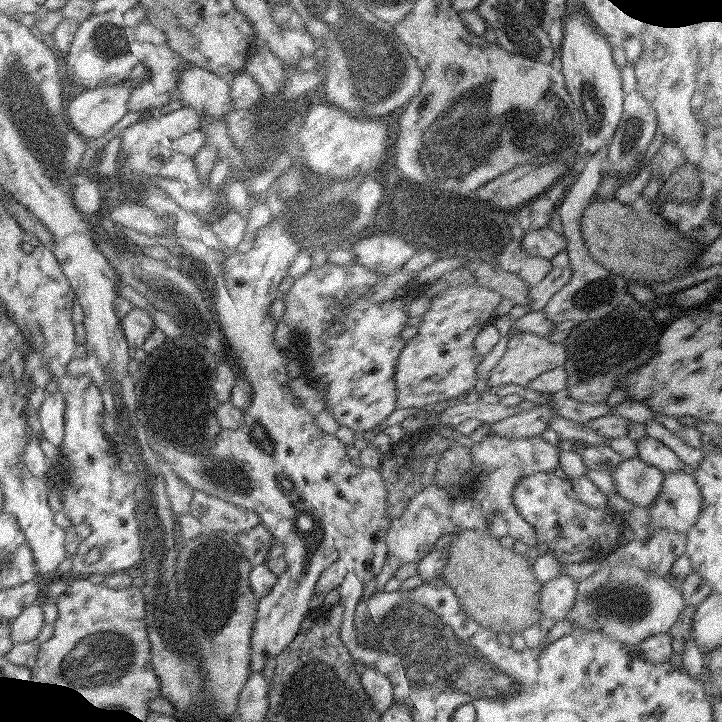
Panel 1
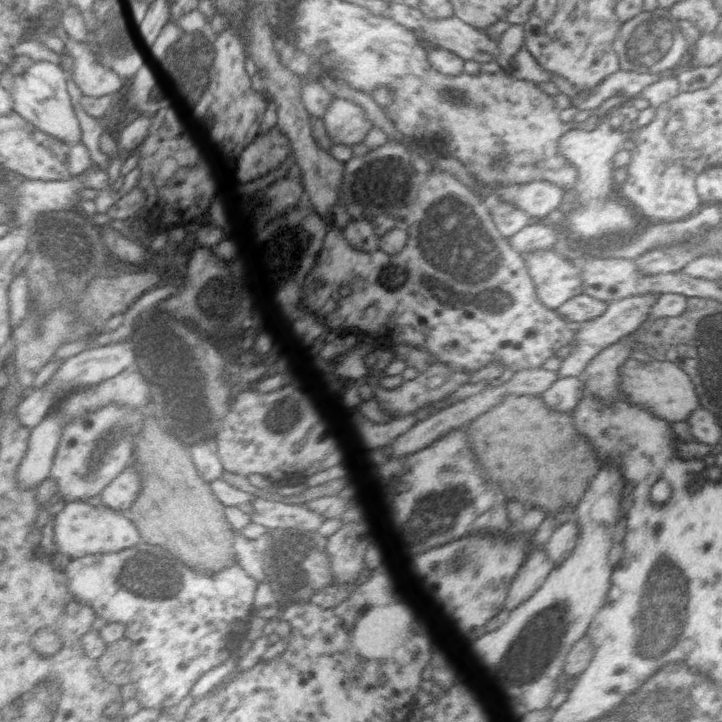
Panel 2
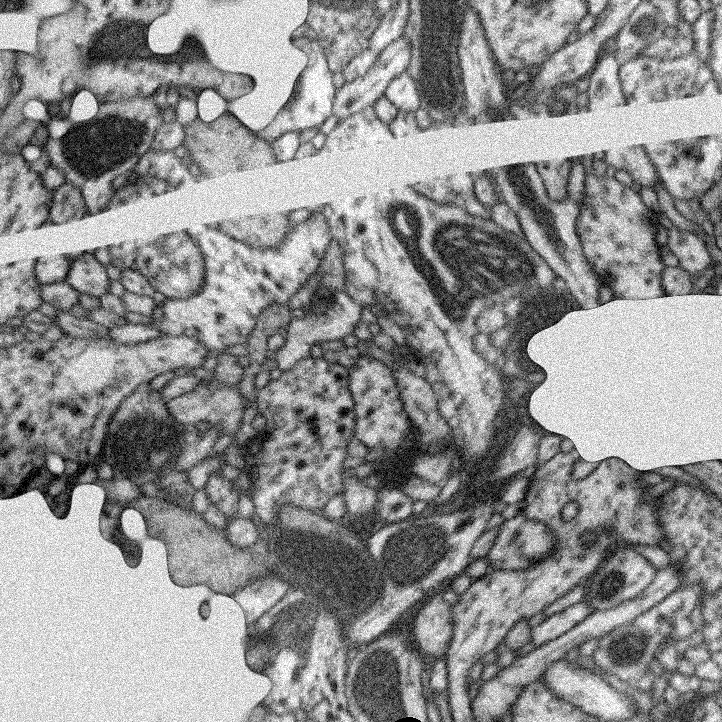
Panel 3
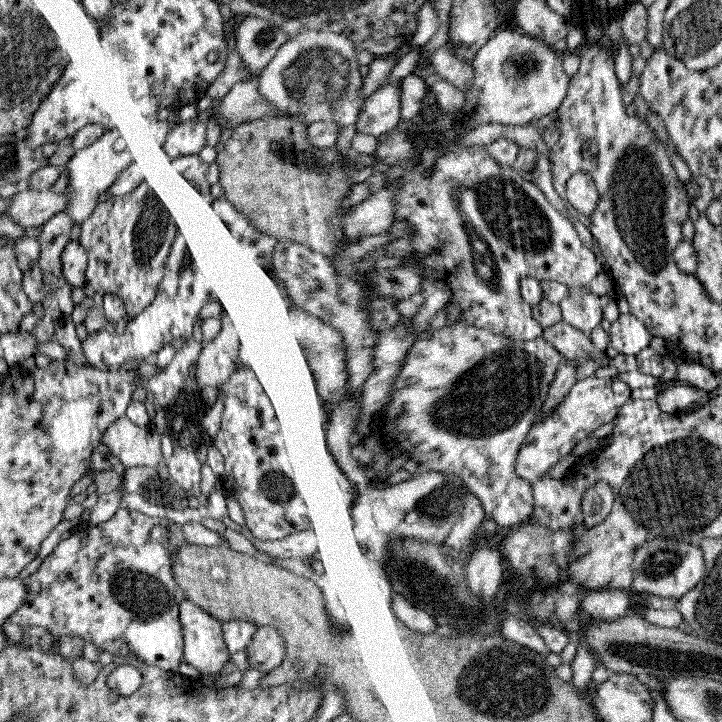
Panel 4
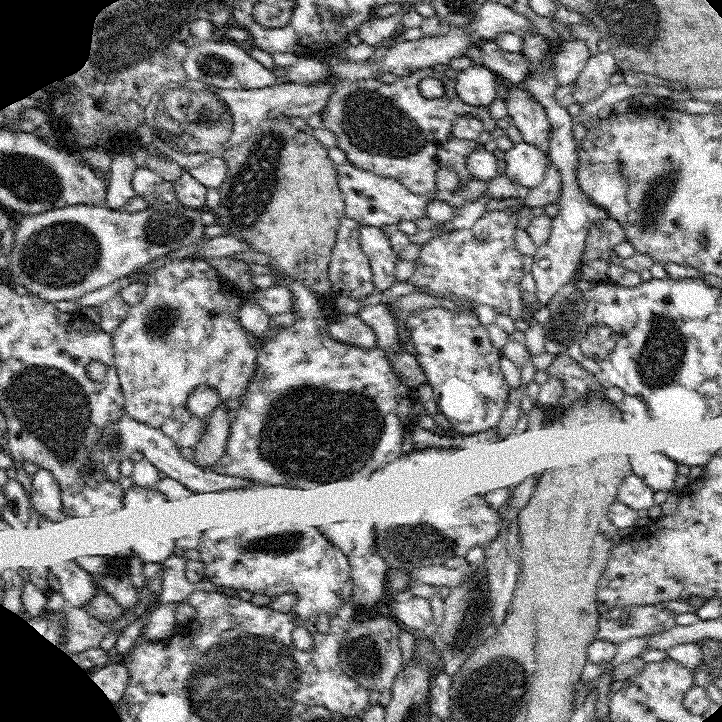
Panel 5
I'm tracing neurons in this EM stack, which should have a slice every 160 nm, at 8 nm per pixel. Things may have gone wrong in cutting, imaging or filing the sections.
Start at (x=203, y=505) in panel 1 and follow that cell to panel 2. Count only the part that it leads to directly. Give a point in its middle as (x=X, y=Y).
(x=556, y=280)

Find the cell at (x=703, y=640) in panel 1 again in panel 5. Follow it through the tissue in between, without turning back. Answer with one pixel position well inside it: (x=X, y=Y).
(x=323, y=18)

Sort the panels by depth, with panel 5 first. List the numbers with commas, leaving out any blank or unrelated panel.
5, 4, 2, 3, 1

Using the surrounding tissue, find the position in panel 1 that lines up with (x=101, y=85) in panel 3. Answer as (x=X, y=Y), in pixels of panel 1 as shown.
(x=606, y=660)

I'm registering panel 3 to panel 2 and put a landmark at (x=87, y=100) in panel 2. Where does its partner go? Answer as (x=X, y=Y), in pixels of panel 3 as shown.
(x=632, y=669)

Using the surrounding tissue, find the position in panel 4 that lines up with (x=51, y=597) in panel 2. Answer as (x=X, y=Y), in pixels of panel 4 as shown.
(x=134, y=690)

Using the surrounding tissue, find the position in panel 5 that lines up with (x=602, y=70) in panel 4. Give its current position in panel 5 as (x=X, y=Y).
(x=6, y=310)

